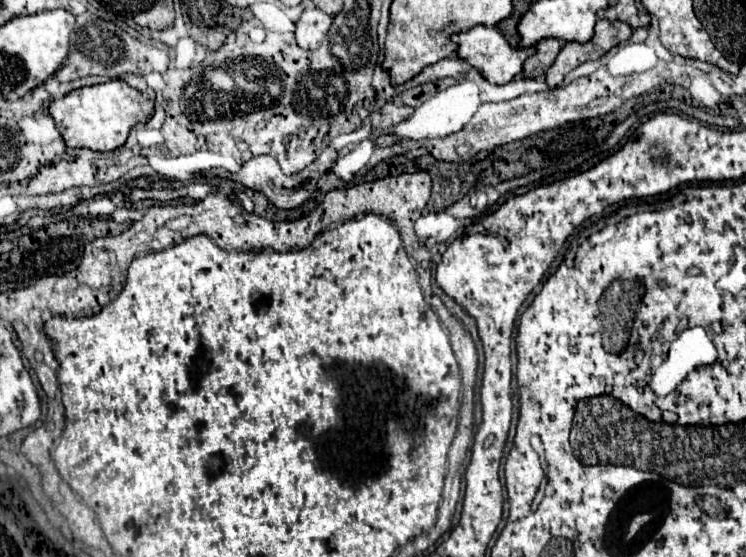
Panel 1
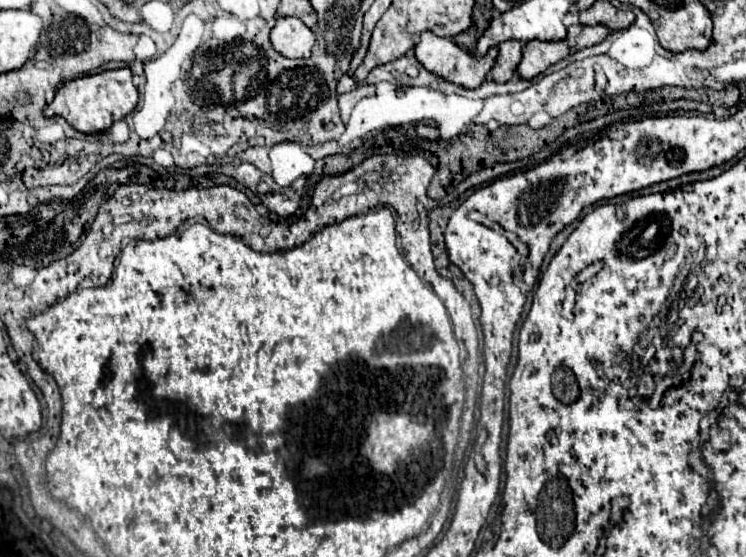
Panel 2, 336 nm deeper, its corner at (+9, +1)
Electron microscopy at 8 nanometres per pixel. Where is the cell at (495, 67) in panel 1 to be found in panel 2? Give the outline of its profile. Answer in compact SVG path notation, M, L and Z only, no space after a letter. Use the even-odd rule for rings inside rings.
M424 31L420 37L420 43L414 47L414 55L424 69L442 77L444 81L450 81L450 83L460 85L464 89L476 89L486 79L488 71L492 69L496 57L498 57L498 49L490 47L482 59L474 59L474 55L462 51L450 37L438 37L432 31Z

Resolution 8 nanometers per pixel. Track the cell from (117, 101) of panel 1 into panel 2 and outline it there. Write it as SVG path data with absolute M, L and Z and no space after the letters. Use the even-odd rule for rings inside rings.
M128 67L116 71L102 71L96 75L86 75L64 83L50 105L46 105L44 115L64 117L74 129L82 133L100 133L112 127L112 123L124 119L138 103L138 89L132 83L132 73Z

